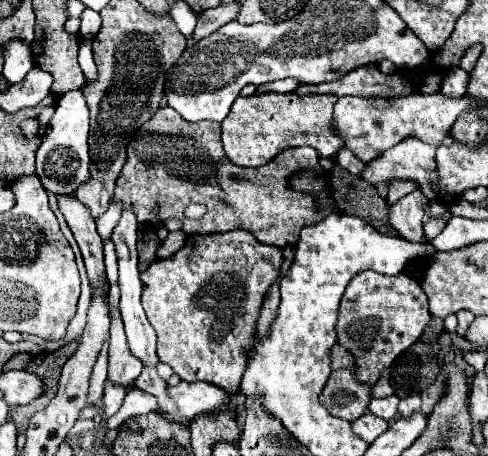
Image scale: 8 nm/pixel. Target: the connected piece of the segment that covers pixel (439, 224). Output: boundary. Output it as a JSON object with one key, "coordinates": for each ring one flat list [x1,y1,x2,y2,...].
{"coordinates":[[447,210,443,216,439,216,439,218,431,218,429,222,425,222,423,224,423,232,425,232,425,238,427,240,433,240,443,228,445,228,445,224,451,220,451,210]]}

